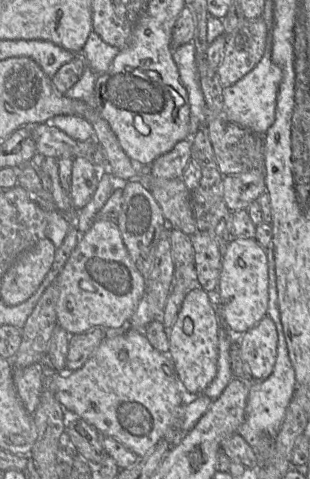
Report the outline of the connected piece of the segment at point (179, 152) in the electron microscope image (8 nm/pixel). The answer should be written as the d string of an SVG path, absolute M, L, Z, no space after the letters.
M190 138L179 141L172 150L159 156L149 168L152 178L182 179L183 171L191 161Z

